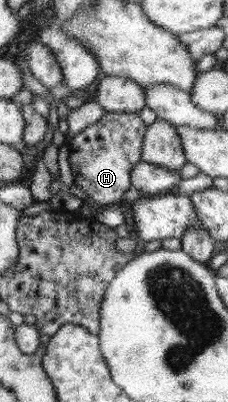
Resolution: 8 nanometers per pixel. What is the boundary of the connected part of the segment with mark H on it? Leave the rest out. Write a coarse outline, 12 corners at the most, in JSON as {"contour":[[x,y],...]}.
{"contour":[[108,112],[70,136],[73,182],[102,209],[142,161],[138,113]]}

